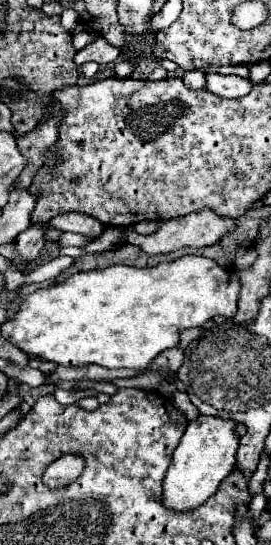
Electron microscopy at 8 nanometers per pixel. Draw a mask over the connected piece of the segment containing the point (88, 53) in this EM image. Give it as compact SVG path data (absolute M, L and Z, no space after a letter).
M97 34L97 38L95 38L91 44L87 44L83 50L77 52L75 64L81 66L81 64L87 62L87 60L95 60L97 64L111 64L111 62L115 62L117 58L119 58L119 48L107 44L107 40L103 40L103 38Z

